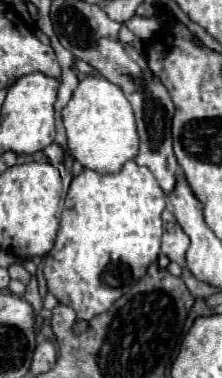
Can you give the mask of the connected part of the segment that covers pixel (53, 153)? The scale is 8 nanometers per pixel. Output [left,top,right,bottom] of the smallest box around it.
[43,143,65,167]

